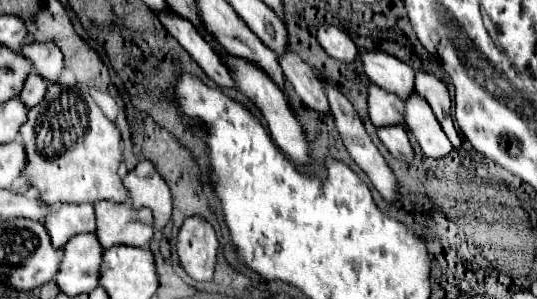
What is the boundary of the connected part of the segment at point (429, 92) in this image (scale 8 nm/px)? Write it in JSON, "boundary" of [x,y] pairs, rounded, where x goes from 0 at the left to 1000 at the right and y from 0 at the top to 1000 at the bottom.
{"boundary":[[[777,234],[773,241],[773,308],[799,341],[799,355],[806,361],[825,441],[832,448],[832,415],[844,415],[840,381],[836,381],[840,328],[836,328],[832,288],[818,261],[810,261],[806,247]]]}

